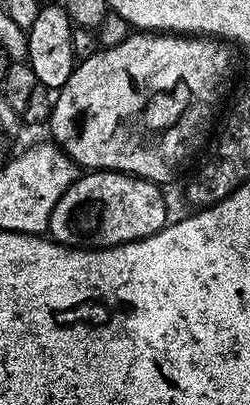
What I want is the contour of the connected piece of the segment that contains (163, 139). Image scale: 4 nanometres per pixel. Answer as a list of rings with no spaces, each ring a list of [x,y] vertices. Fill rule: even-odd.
[[[135,30],[125,38],[119,45],[112,48],[97,50],[87,60],[79,60],[71,72],[69,82],[65,82],[63,88],[58,89],[51,106],[51,128],[50,139],[63,149],[63,153],[70,157],[76,165],[87,170],[106,170],[108,172],[125,172],[128,176],[139,176],[142,180],[153,180],[160,186],[167,186],[167,183],[174,178],[182,166],[183,160],[187,160],[199,147],[208,139],[207,128],[203,123],[215,112],[219,104],[219,95],[227,84],[227,75],[231,72],[232,49],[226,43],[215,38],[205,36],[188,36],[186,34],[172,34],[170,32],[145,32]]]

